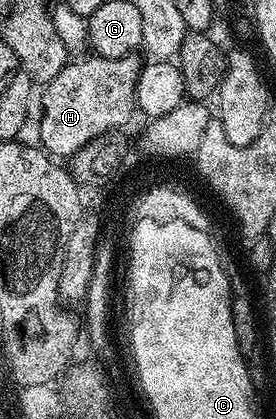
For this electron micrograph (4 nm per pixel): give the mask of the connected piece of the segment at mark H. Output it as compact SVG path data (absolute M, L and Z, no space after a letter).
M90 54L87 55L85 58L78 58L75 59L73 62L67 62L64 66L64 70L60 70L60 74L56 74L56 78L52 78L52 82L48 85L45 85L45 87L41 89L42 117L38 116L36 120L38 123L37 143L41 145L41 147L45 149L45 151L49 153L51 157L62 158L58 156L63 156L63 158L69 158L74 155L74 152L76 150L80 150L85 144L87 144L88 142L92 142L92 138L96 138L97 136L99 136L100 134L104 134L105 132L112 132L121 129L123 127L122 123L124 123L130 115L135 115L136 112L134 84L136 81L138 81L138 76L142 72L143 65L143 61L141 59L137 60L138 58L139 57L134 54L125 56L124 58L104 58L103 56L99 56L97 54Z

